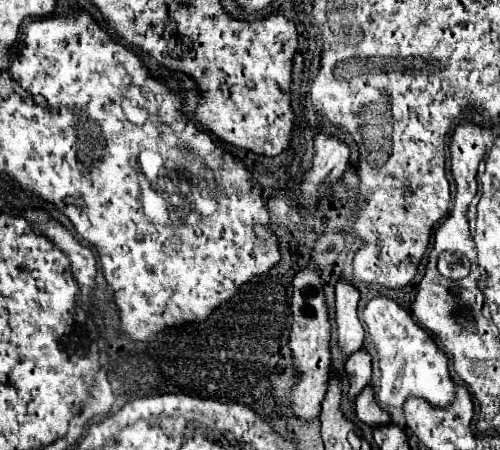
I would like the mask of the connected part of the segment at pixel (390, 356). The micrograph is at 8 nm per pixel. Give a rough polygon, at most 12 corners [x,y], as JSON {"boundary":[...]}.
{"boundary":[[387,297],[363,309],[381,407],[449,407],[447,355]]}

